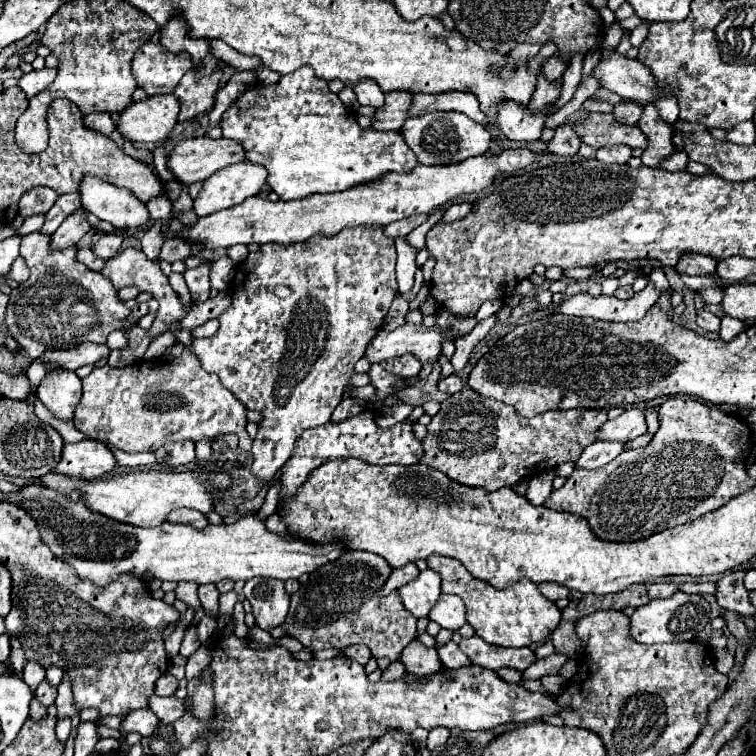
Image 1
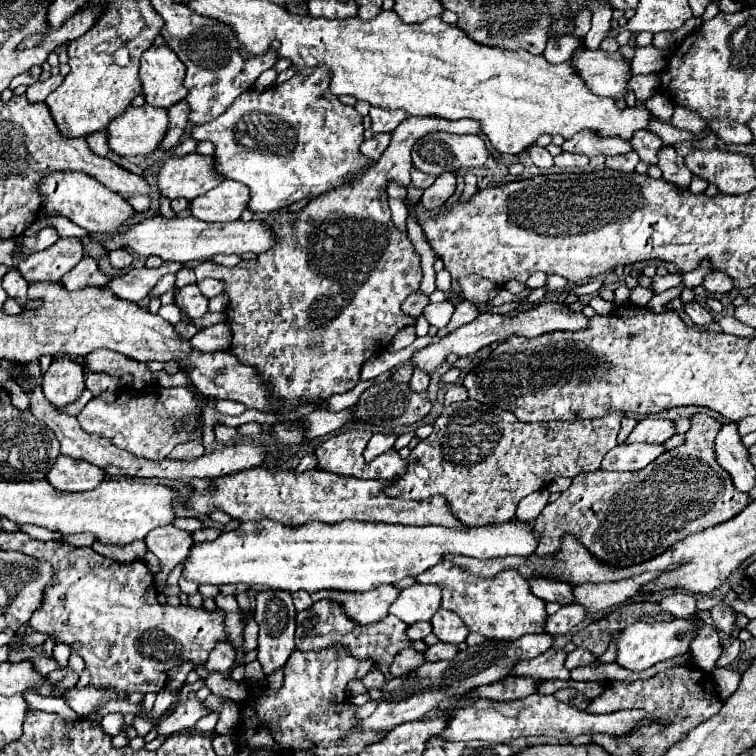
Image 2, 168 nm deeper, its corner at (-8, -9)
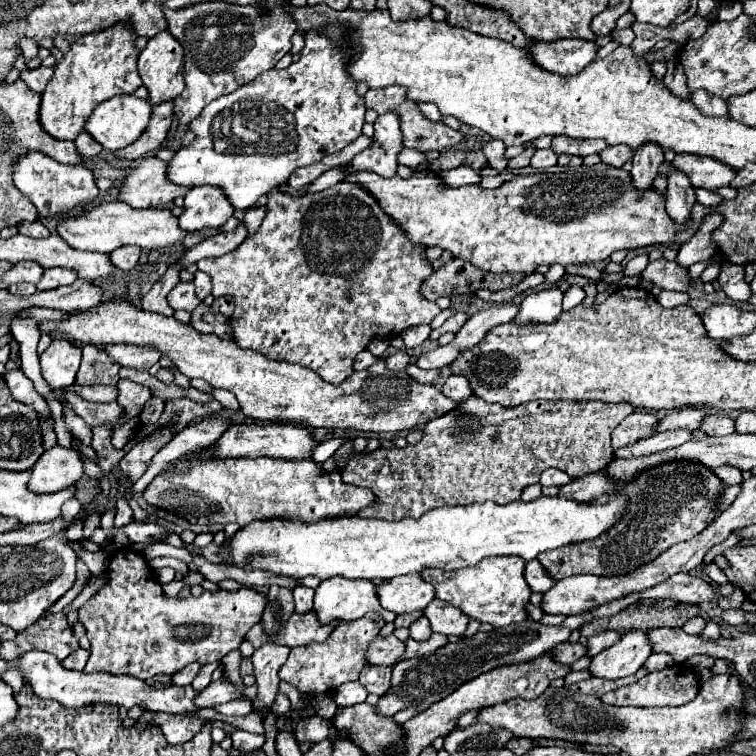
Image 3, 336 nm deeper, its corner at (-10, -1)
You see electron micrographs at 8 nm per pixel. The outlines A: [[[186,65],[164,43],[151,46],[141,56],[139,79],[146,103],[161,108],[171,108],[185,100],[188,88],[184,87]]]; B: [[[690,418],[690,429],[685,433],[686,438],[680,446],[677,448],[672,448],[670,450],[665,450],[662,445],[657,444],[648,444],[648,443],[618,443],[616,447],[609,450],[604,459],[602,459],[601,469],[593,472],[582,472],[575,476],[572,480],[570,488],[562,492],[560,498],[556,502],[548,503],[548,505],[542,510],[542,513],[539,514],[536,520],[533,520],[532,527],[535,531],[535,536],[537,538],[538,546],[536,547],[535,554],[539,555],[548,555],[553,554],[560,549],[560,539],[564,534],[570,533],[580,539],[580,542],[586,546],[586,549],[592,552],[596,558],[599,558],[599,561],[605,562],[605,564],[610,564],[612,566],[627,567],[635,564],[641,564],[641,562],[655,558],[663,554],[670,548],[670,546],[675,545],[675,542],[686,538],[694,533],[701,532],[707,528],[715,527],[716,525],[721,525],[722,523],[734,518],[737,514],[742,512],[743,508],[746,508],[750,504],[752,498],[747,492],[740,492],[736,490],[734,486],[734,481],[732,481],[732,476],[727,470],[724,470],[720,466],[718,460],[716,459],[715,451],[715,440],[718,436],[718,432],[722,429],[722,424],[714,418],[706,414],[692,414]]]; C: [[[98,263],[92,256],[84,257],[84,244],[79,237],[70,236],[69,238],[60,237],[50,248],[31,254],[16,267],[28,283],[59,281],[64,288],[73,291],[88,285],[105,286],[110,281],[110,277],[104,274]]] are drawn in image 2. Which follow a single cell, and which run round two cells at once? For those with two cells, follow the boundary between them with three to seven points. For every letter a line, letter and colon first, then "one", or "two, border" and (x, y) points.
A: one
B: two, border (665, 451), (644, 467), (634, 471), (601, 469)
C: two, border (85, 257), (80, 259), (58, 280)

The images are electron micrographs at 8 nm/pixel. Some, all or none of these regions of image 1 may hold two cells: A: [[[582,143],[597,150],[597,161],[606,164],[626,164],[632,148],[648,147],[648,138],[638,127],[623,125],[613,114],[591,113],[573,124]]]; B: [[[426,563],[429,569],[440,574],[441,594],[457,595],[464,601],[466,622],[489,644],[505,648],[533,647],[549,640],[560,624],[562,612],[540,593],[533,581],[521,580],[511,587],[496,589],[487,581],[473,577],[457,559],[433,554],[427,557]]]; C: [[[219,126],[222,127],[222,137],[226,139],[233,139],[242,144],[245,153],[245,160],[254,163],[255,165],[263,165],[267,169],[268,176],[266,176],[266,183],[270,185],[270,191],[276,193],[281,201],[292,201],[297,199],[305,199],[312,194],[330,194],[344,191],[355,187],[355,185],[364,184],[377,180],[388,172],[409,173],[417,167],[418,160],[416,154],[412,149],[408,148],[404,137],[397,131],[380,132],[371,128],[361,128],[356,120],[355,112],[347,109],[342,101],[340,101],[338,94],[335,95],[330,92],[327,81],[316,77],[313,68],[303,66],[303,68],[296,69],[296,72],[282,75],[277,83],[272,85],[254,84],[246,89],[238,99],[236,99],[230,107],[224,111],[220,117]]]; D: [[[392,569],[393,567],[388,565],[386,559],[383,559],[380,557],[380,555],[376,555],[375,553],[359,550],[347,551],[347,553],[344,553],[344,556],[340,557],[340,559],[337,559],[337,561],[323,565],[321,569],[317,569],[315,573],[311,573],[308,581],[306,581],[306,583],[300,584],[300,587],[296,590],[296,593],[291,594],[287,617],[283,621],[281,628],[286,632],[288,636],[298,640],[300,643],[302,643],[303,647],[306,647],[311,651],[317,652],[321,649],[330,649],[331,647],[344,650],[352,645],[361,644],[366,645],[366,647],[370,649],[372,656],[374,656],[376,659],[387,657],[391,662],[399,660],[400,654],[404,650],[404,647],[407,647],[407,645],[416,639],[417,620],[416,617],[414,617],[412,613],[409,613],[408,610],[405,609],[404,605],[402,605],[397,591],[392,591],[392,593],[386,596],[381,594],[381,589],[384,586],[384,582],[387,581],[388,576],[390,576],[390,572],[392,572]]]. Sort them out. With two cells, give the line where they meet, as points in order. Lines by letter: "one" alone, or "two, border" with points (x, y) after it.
A: two, border (631, 148), (627, 144), (609, 144), (597, 150)
B: one
C: one
D: one

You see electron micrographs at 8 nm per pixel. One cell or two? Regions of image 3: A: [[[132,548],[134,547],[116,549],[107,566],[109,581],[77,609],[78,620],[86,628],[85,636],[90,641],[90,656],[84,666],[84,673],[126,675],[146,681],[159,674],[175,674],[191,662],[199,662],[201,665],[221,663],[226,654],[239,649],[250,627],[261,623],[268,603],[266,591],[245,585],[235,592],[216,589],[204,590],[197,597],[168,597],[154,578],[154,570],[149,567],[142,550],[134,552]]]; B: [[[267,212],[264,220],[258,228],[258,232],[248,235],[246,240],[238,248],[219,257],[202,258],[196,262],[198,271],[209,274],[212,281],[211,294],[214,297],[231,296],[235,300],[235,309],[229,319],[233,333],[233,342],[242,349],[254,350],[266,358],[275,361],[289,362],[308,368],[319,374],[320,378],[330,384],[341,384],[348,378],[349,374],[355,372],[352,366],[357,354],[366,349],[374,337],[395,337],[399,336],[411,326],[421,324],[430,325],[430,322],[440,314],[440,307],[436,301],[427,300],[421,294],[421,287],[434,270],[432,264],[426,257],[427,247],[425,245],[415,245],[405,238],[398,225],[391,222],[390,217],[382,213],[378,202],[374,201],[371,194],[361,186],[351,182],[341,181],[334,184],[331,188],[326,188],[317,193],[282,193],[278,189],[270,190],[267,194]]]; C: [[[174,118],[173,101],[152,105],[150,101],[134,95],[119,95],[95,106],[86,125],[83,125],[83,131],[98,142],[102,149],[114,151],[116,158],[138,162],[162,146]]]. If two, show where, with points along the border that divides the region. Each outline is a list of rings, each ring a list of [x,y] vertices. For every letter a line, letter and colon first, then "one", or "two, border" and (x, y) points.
A: one
B: one
C: two, border (153, 105), (149, 121), (139, 136), (129, 144), (114, 151)

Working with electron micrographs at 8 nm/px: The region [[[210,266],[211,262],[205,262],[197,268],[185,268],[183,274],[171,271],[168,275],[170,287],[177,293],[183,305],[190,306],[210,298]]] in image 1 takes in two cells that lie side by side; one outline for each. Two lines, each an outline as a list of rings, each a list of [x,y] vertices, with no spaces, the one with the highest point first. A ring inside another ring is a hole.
[[[205,262],[197,268],[185,268],[184,270],[183,276],[193,303],[204,302],[210,298],[210,266],[211,262]]]
[[[171,271],[171,274],[168,275],[168,282],[170,283],[170,287],[172,287],[172,290],[177,293],[176,295],[179,296],[180,301],[185,306],[190,306],[192,301],[192,296],[190,295],[189,289],[186,285],[186,279],[184,279],[184,276],[182,273],[176,273]]]

